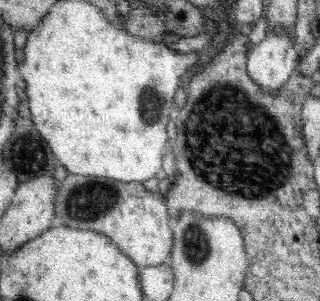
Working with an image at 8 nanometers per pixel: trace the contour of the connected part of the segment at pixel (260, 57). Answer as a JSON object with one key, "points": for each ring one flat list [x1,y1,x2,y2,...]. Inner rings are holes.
{"points":[[285,31,267,36,251,49,246,62,247,76,266,93,282,90,299,60,294,48,295,38]]}

